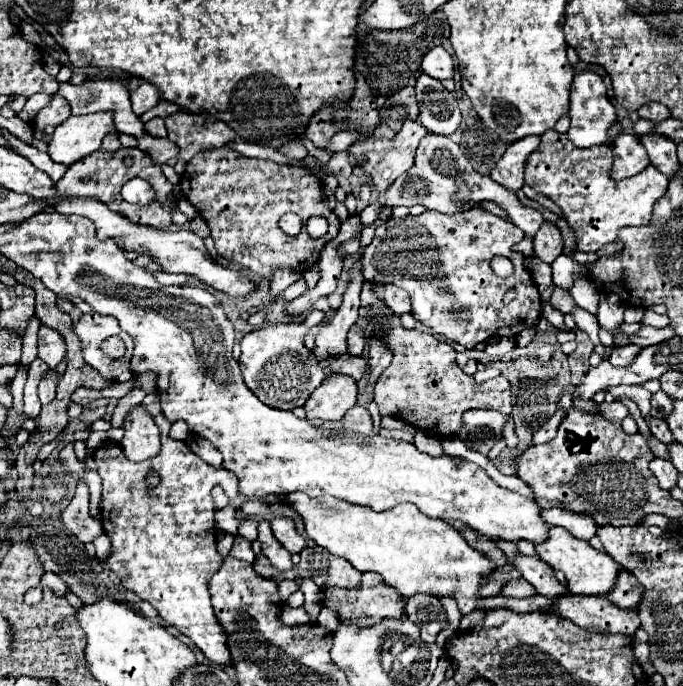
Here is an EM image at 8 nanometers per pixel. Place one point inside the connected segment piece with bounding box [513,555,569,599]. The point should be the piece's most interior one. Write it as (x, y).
(538, 573)

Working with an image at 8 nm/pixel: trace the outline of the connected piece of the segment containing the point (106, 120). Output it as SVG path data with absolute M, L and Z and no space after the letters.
M109 111L83 117L71 115L55 127L51 141L47 143L47 153L55 163L73 165L85 155L97 151L101 139L113 129L113 115L109 115Z

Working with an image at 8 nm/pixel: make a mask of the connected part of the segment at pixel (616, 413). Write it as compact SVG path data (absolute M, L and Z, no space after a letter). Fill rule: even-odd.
M613 401L613 403L599 403L599 413L605 415L609 421L615 421L615 423L621 423L623 417L629 415L629 409L621 403L621 401Z

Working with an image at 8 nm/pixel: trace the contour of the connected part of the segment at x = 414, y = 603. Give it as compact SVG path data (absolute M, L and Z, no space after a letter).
M419 593L407 603L407 619L417 621L421 625L421 641L423 643L435 643L439 631L447 623L447 615L443 611L443 605L439 603L437 597Z

